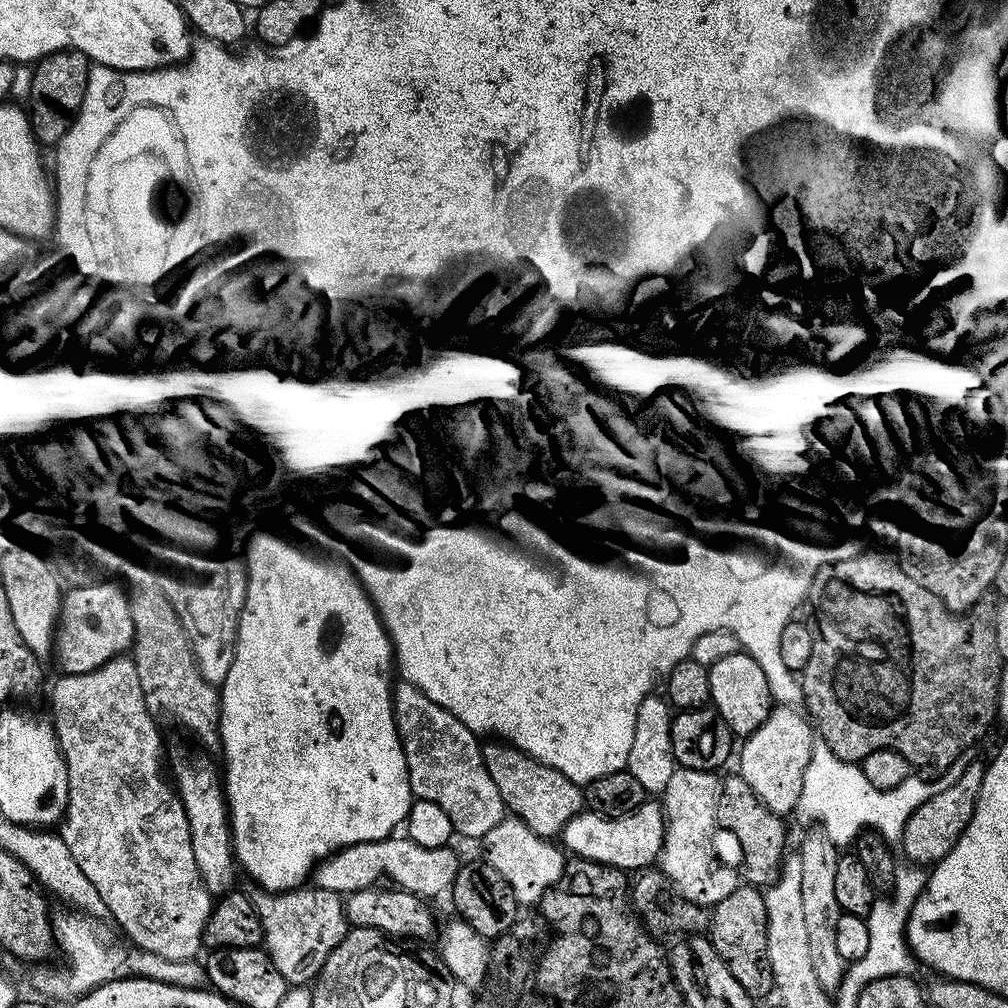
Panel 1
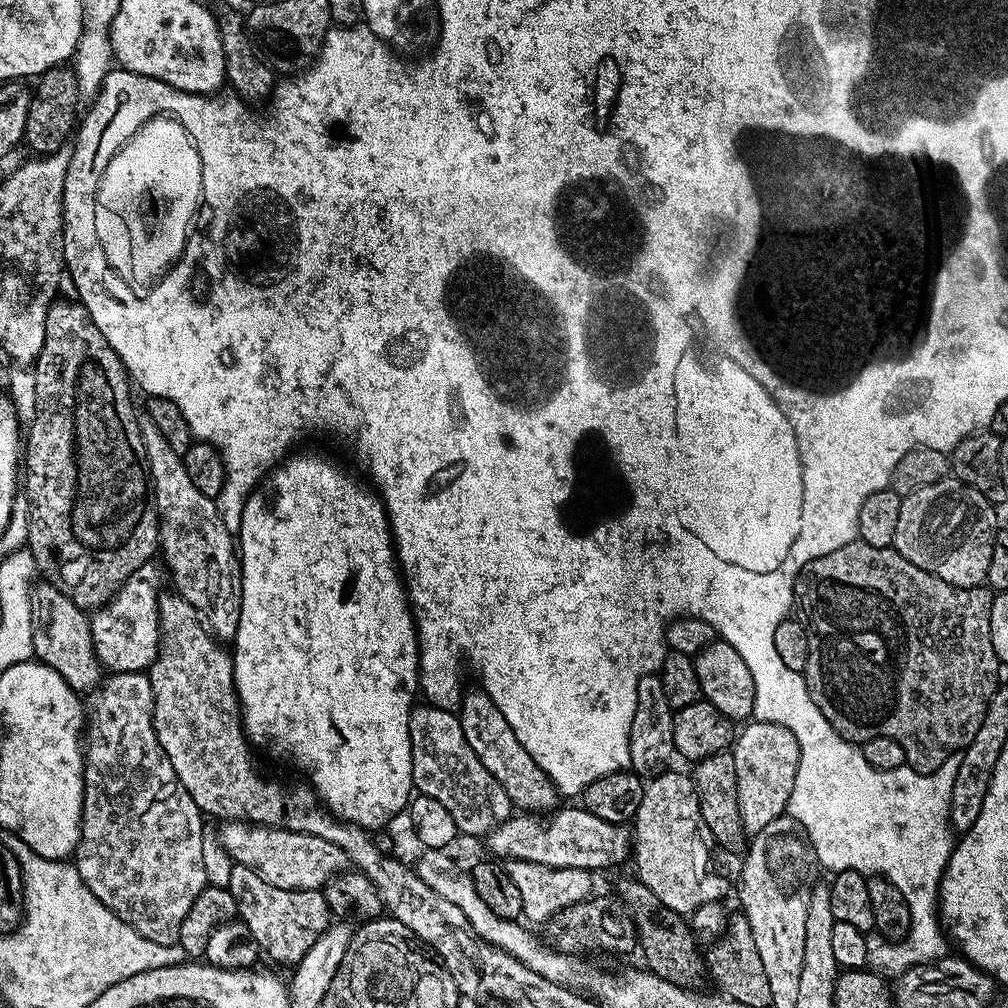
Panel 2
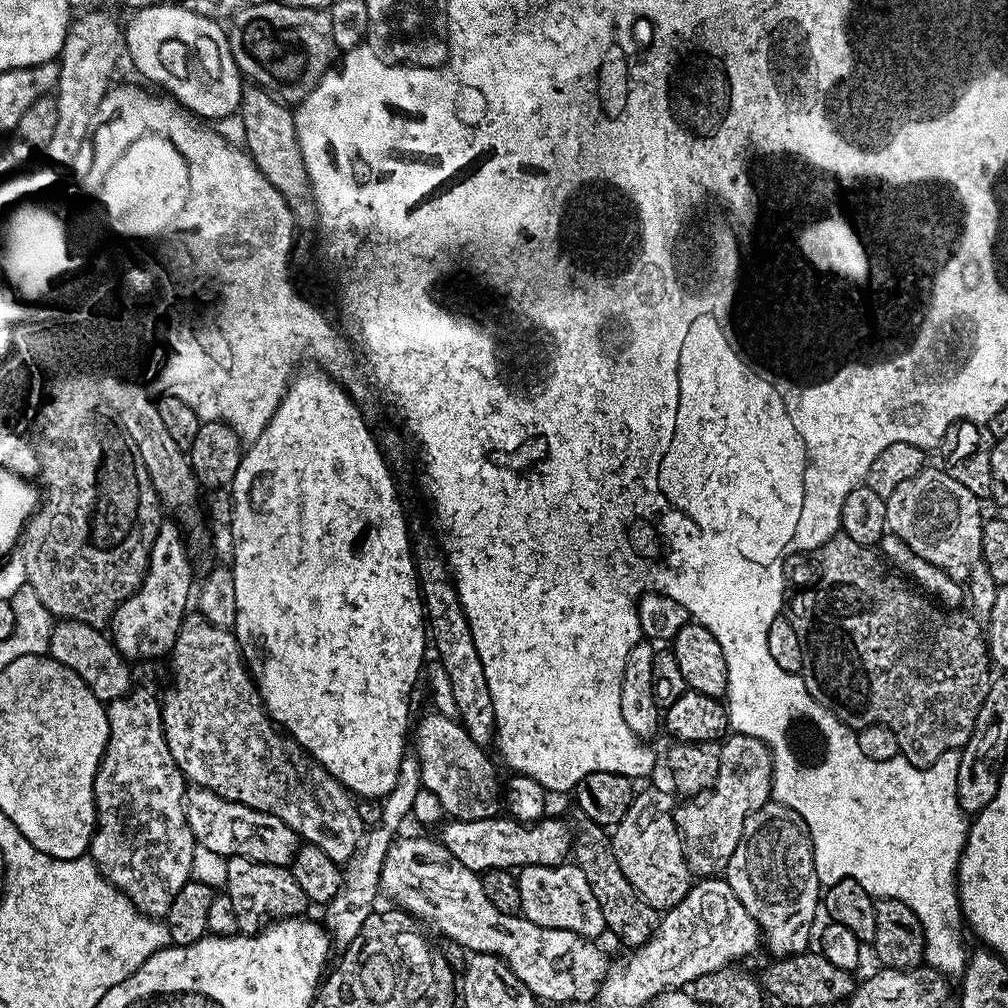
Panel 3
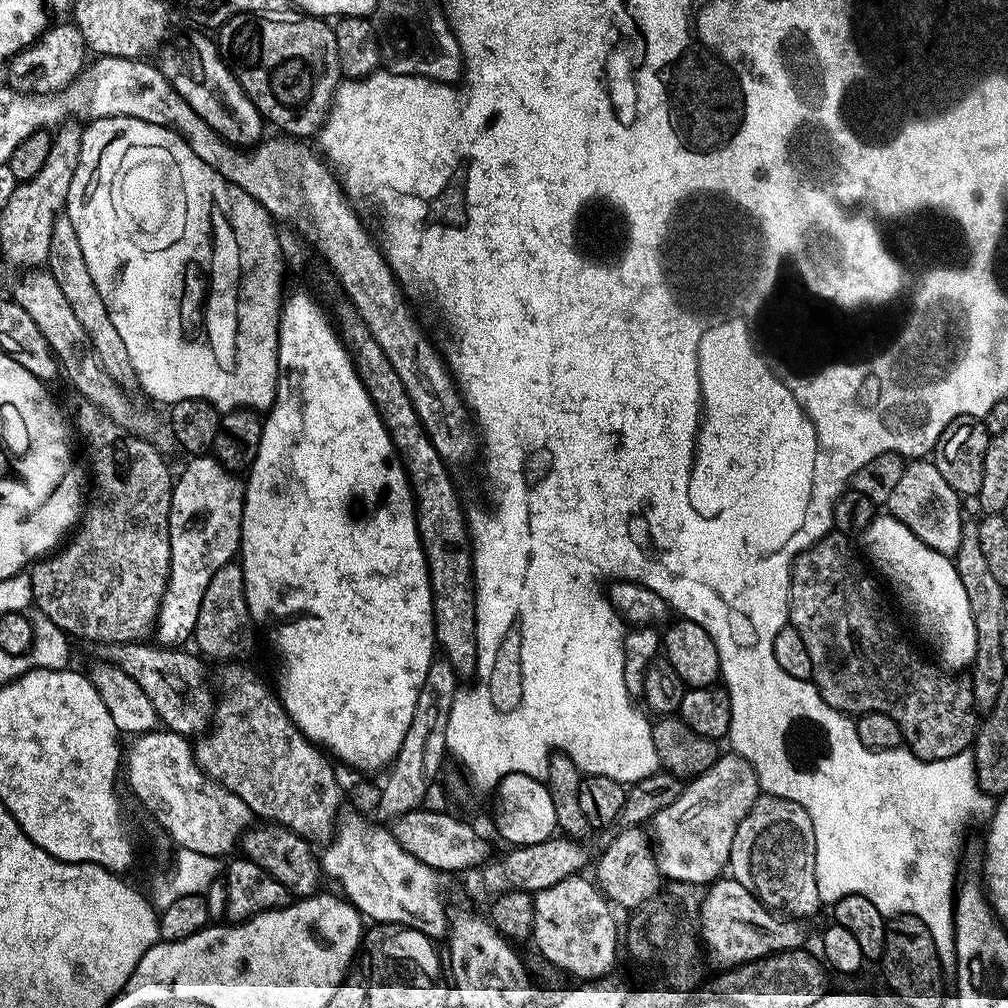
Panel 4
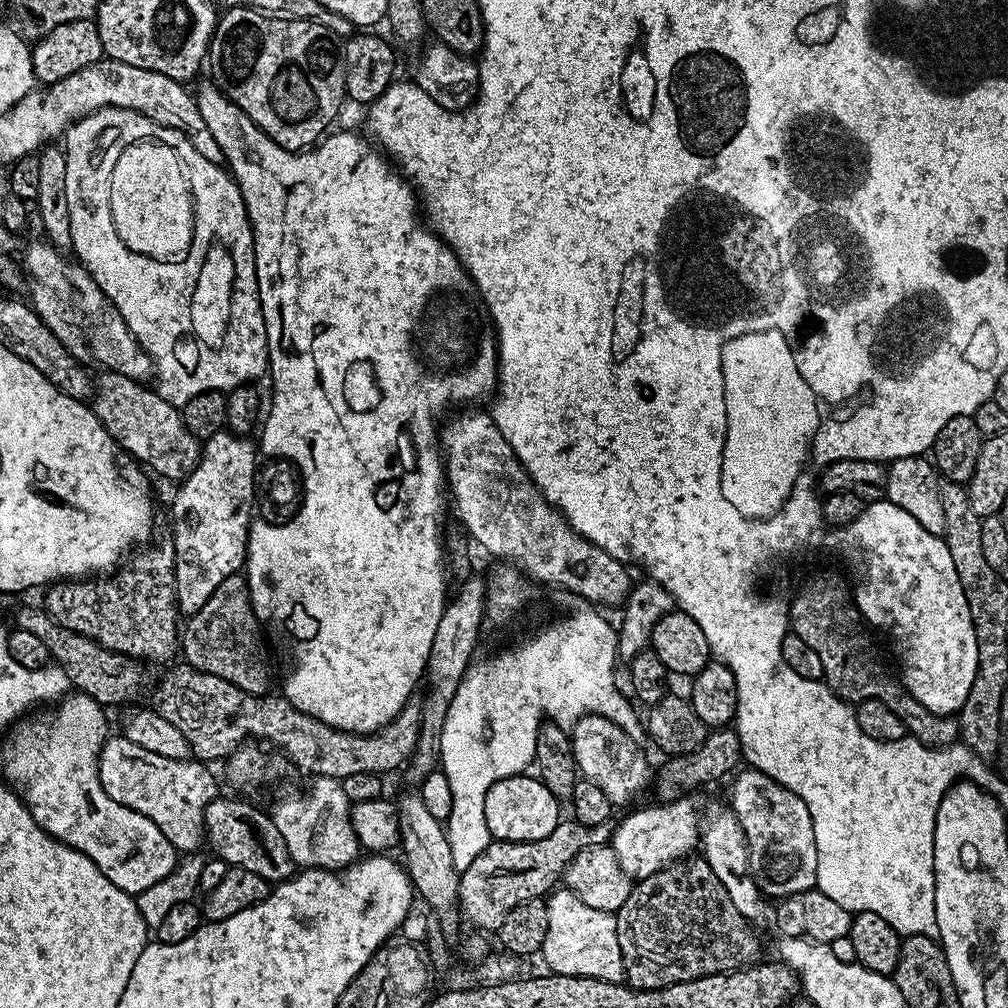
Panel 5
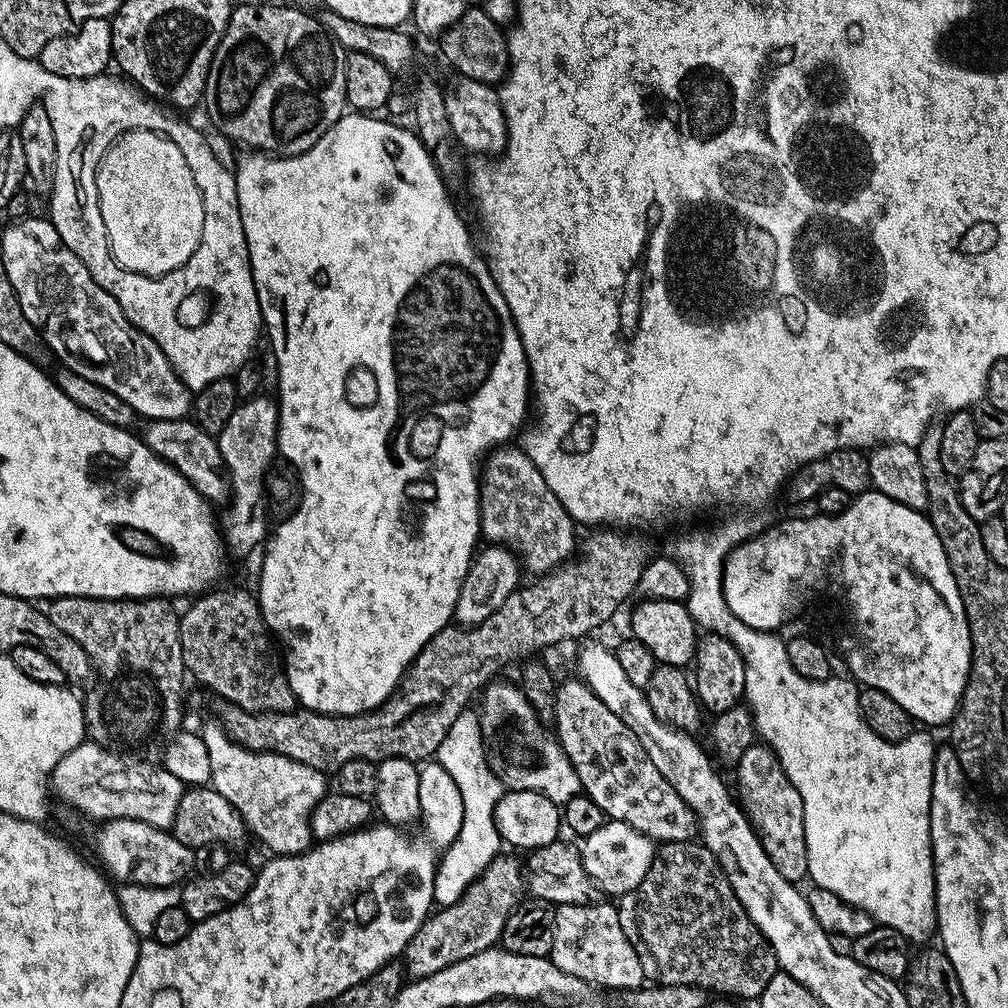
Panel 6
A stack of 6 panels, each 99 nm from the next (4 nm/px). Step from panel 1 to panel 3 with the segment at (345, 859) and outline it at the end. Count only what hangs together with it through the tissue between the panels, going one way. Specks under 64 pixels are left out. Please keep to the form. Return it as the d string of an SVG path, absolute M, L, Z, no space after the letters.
M196 788L193 793L187 797L186 811L188 826L199 847L225 858L244 856L255 864L288 866L296 859L302 847L300 836L290 826L278 822L278 818L224 800L204 788Z

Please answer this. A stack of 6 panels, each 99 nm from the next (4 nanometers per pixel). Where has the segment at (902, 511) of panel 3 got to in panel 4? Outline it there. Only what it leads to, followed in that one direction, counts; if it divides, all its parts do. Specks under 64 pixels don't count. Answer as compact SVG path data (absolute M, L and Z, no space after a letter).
M916 458L905 463L902 479L894 485L894 491L890 493L886 508L891 516L898 518L902 526L910 526L926 546L938 550L943 556L955 557L958 546L962 542L966 517L960 509L962 497L938 474L936 465L928 458Z

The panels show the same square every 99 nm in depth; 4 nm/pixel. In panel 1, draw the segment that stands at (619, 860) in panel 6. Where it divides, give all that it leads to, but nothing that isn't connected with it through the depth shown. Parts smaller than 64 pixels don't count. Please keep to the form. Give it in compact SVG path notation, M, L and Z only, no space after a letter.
M792 706L773 707L771 714L739 745L740 768L738 774L758 794L762 803L776 813L777 816L787 817L787 812L797 807L802 794L804 771L812 757L814 729L806 719L803 711Z

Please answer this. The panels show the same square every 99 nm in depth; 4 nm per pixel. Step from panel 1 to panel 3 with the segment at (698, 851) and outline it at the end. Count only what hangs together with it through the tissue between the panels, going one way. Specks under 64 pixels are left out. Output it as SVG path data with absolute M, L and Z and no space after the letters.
M652 788L641 796L639 793L633 799L630 810L626 810L622 822L615 825L611 833L614 856L623 874L641 899L659 910L678 906L694 883L694 873L688 867L684 837L676 826L674 813L678 804L672 801L673 793L668 792Z

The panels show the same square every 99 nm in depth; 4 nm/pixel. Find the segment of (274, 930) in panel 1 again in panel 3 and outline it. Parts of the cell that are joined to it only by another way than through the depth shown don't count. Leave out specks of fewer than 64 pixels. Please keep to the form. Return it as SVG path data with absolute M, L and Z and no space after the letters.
M233 856L227 861L226 894L234 905L237 929L244 934L255 934L262 926L277 918L300 918L310 908L308 895L298 886L287 867L274 864L255 864L244 856Z

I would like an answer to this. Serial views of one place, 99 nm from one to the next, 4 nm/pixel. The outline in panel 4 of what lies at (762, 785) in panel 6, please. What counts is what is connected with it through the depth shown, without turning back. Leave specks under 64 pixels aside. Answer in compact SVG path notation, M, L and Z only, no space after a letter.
M761 794L742 818L730 850L731 879L742 882L754 898L788 918L812 916L822 908L816 877L816 843L810 814L786 798Z

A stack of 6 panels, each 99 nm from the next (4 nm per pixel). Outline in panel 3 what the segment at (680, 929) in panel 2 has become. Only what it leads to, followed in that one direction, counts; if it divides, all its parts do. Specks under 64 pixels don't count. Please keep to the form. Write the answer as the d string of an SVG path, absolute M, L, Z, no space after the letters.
M579 809L572 810L570 824L573 829L573 861L582 869L594 898L598 901L599 910L605 929L611 932L626 945L627 949L635 950L644 945L660 924L661 913L646 903L637 894L629 879L626 878L614 856L611 835L607 829L597 824Z

